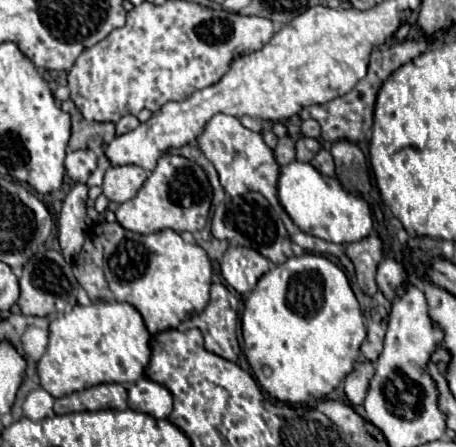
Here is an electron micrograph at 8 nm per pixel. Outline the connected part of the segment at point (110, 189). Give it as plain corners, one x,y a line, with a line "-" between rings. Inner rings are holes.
115,166
105,172
103,180
103,194
117,204
123,204
125,200
131,200
141,184
147,180
147,172
139,166

